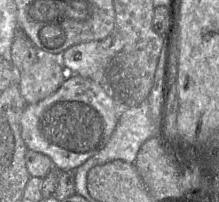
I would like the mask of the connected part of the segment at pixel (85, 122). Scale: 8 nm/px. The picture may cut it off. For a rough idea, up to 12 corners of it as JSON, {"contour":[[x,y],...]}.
{"contour":[[69,74],[26,105],[27,150],[74,171],[120,113],[108,88]]}

